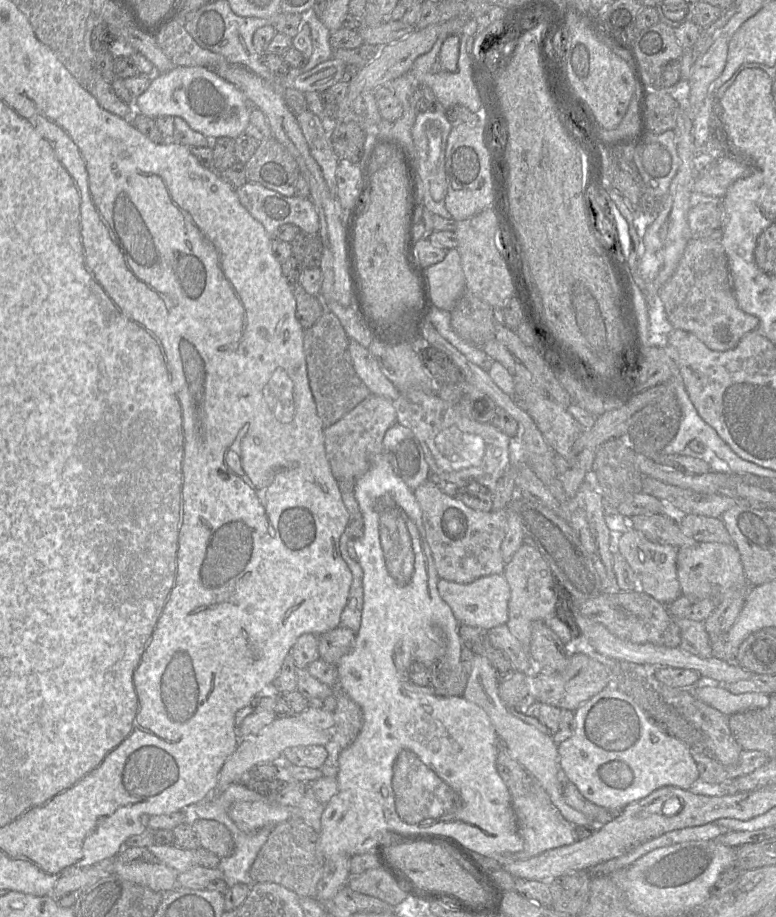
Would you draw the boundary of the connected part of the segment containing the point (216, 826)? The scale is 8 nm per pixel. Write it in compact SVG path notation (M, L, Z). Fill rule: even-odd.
M197 819L191 827L199 838L200 846L219 859L230 857L234 852L234 841L229 830L215 820Z

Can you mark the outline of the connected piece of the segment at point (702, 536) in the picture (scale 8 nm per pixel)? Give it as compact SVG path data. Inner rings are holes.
M686 514L677 523L685 535L695 539L698 543L733 544L721 518Z

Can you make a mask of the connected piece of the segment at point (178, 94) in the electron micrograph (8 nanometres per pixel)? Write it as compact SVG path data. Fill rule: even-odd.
M176 66L163 74L154 74L149 87L134 101L134 113L150 118L180 117L193 130L209 139L237 138L249 123L251 104L232 83L213 69L201 66Z

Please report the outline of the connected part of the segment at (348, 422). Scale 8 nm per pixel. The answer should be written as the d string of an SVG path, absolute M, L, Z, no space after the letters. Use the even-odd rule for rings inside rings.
M374 394L345 414L341 419L324 428L324 446L331 472L337 481L354 483L370 467L372 457L382 453L385 432L396 423L393 401Z

